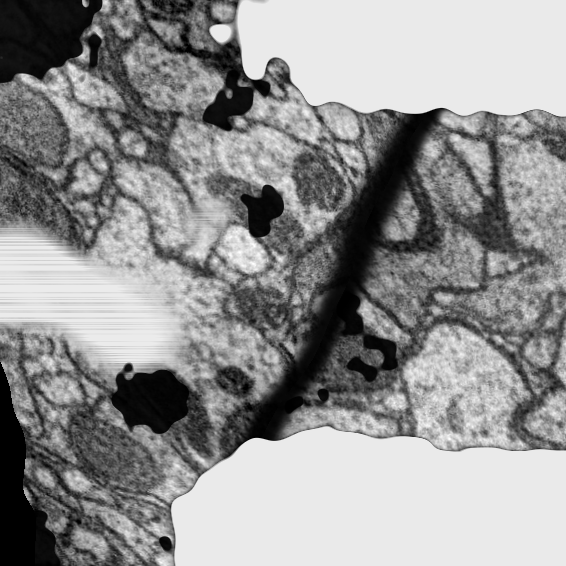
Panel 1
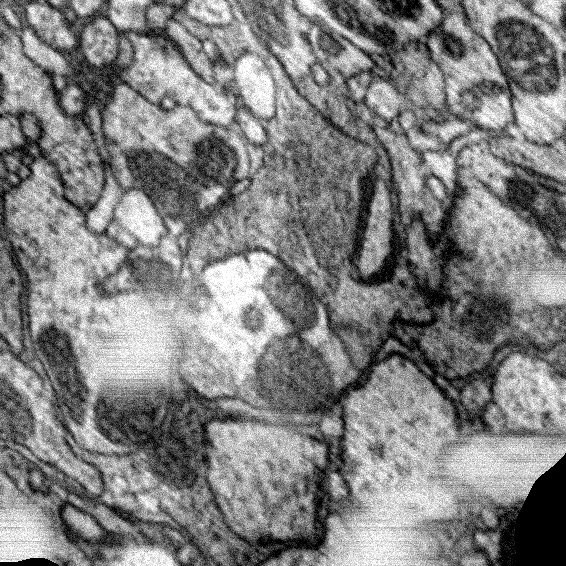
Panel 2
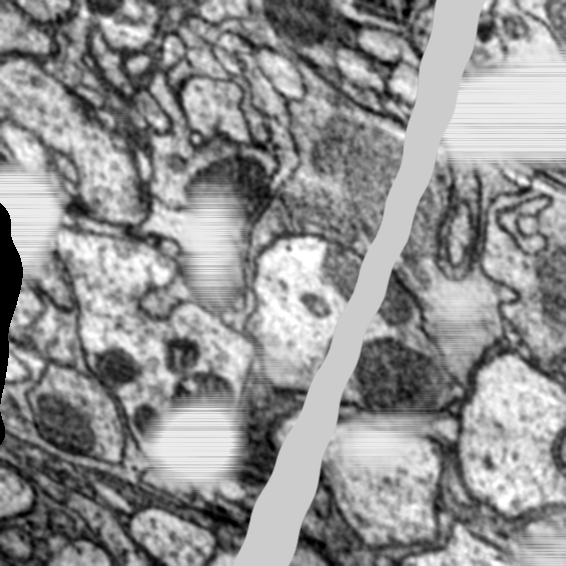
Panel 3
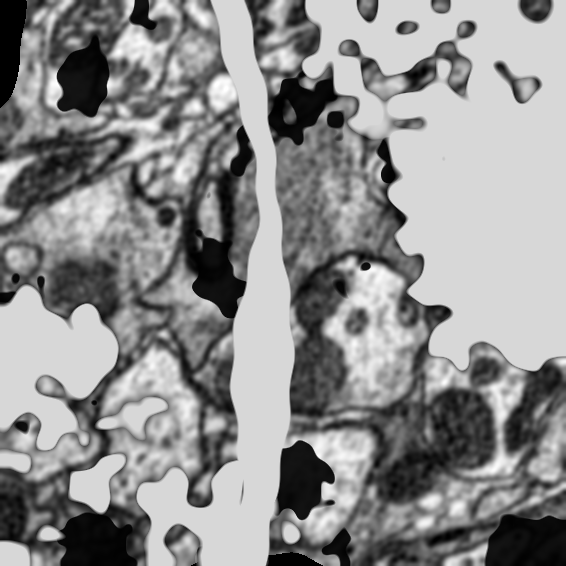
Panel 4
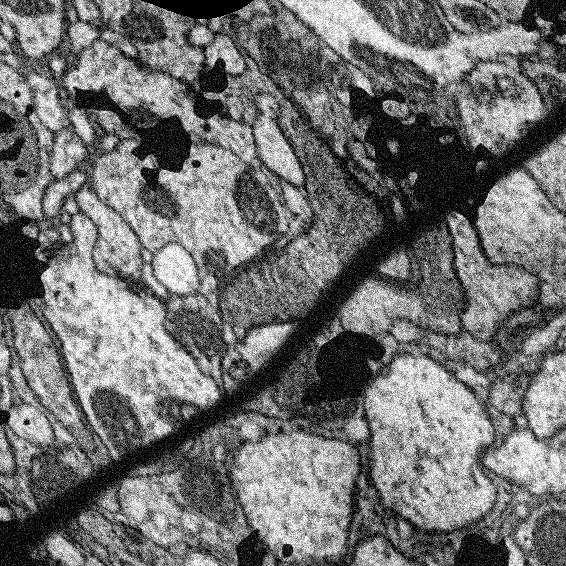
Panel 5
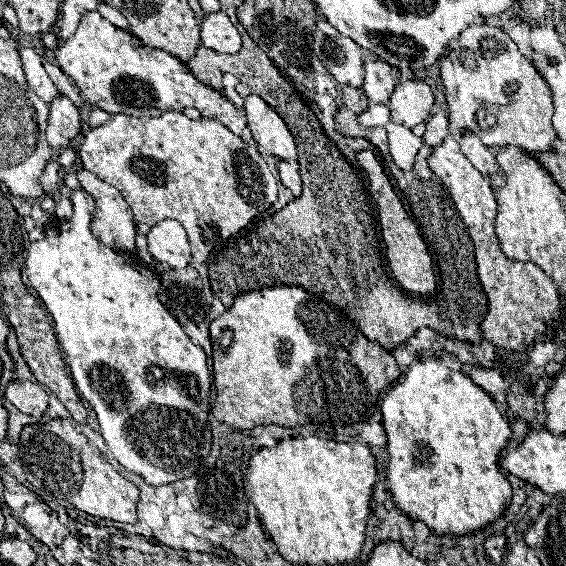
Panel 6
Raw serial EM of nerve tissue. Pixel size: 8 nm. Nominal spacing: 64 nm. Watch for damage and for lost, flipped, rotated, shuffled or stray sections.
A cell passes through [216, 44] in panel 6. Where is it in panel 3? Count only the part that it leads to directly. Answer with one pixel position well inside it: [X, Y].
[227, 1]

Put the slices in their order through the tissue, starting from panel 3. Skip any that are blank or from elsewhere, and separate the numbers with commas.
3, 4, 2, 1, 5, 6

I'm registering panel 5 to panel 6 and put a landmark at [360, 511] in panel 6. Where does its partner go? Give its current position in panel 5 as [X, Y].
[346, 507]

